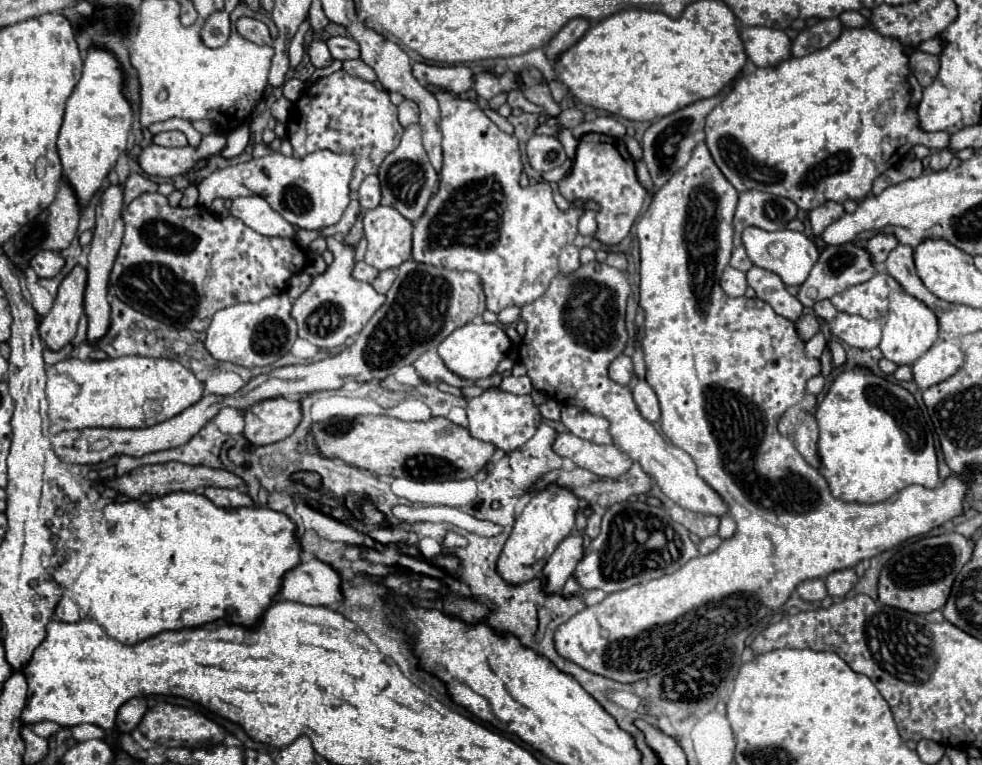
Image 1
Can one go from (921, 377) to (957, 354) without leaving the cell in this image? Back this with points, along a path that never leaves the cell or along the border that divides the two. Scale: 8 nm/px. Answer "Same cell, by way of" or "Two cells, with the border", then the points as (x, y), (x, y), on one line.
Same cell, by way of (939, 364), (957, 361)

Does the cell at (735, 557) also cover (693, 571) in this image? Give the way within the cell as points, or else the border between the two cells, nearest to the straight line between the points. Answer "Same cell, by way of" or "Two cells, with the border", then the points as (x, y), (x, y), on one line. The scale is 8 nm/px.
Same cell, by way of (716, 563)

